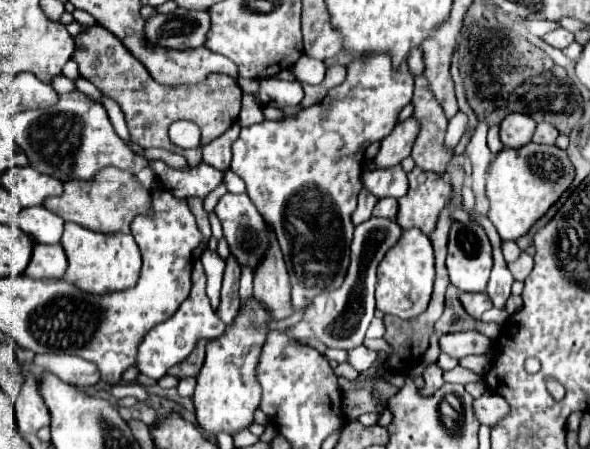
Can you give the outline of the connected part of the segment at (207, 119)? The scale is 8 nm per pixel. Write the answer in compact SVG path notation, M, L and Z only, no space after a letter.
M93 25L91 29L85 29L79 37L75 37L73 59L79 65L81 77L91 81L99 91L103 91L121 105L133 143L141 147L161 147L179 153L187 159L189 165L197 165L201 161L201 147L181 149L173 145L167 135L169 125L177 119L187 119L201 129L201 143L211 143L235 123L241 111L243 91L237 79L223 73L213 73L211 77L207 77L207 81L199 85L183 85L179 89L159 85L147 73L143 63L135 59L113 33L99 25Z

